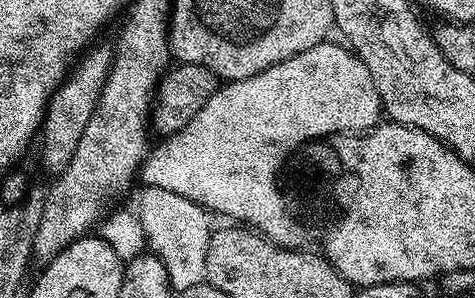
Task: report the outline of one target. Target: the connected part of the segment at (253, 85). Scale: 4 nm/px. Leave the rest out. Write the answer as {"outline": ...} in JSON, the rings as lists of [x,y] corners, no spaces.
{"outline":[[[325,42],[318,46],[310,46],[310,50],[306,50],[302,54],[294,54],[294,58],[286,58],[286,62],[278,62],[250,78],[233,80],[217,87],[210,102],[206,102],[206,106],[202,106],[202,110],[198,110],[198,114],[194,114],[194,118],[190,118],[190,122],[186,126],[182,126],[182,130],[178,130],[173,136],[163,137],[159,141],[160,145],[157,148],[155,145],[149,151],[148,155],[144,157],[144,163],[140,165],[139,179],[144,179],[143,183],[147,186],[158,186],[158,190],[170,190],[170,194],[178,194],[183,200],[187,200],[190,204],[200,205],[209,213],[217,212],[220,216],[229,216],[232,219],[229,221],[239,222],[244,226],[264,228],[264,235],[269,238],[276,236],[276,240],[284,240],[284,244],[300,244],[300,240],[304,240],[304,232],[296,232],[296,228],[280,228],[280,200],[276,200],[276,191],[272,189],[272,172],[276,172],[276,164],[280,164],[280,156],[284,156],[284,152],[288,152],[288,148],[292,148],[292,144],[296,144],[296,140],[316,136],[316,132],[325,132],[327,136],[331,136],[333,133],[363,134],[368,129],[376,127],[382,120],[380,95],[370,78],[370,70],[366,70],[366,66],[355,52],[349,50],[343,43],[340,44]]]}

